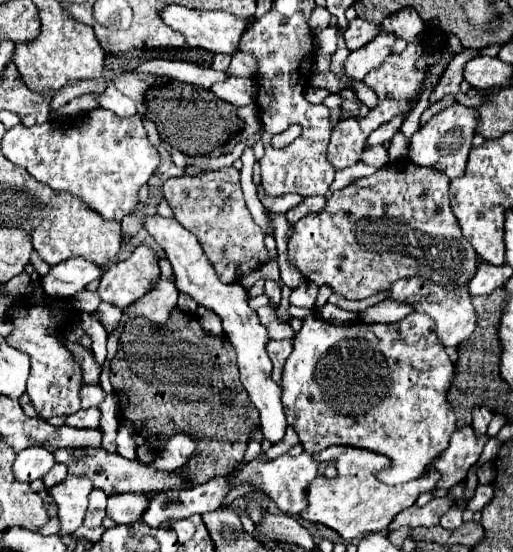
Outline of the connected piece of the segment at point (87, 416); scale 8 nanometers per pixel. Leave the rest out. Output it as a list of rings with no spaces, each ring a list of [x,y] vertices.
[[[96,407],[92,409],[80,409],[76,411],[74,415],[68,415],[66,417],[66,425],[72,425],[72,427],[80,427],[80,429],[96,429],[100,423],[100,411]]]

